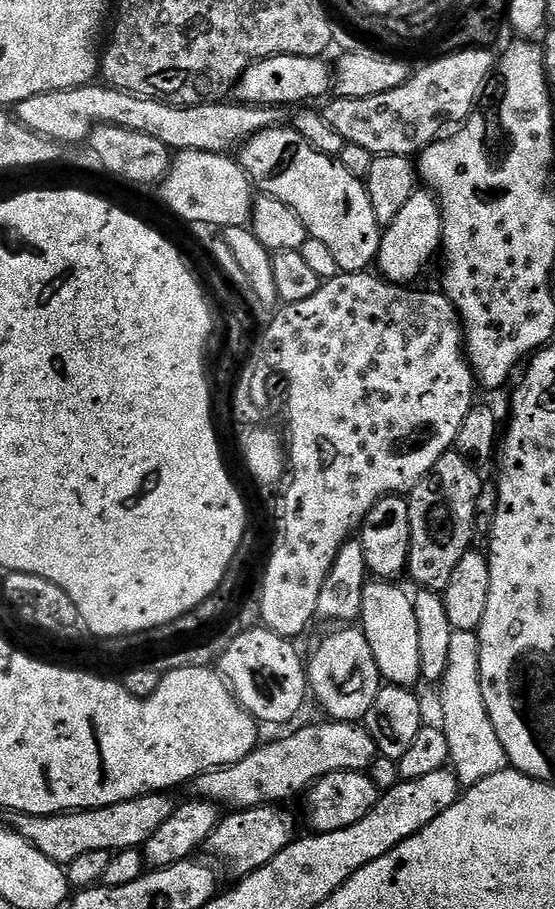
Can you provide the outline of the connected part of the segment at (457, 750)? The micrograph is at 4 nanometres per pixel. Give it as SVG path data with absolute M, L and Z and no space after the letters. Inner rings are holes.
M453 631L450 638L450 659L446 674L438 685L440 691L440 720L446 742L450 742L450 768L465 789L470 789L482 778L505 771L509 767L508 755L502 741L490 722L486 702L482 698L480 681L480 637L476 632Z

